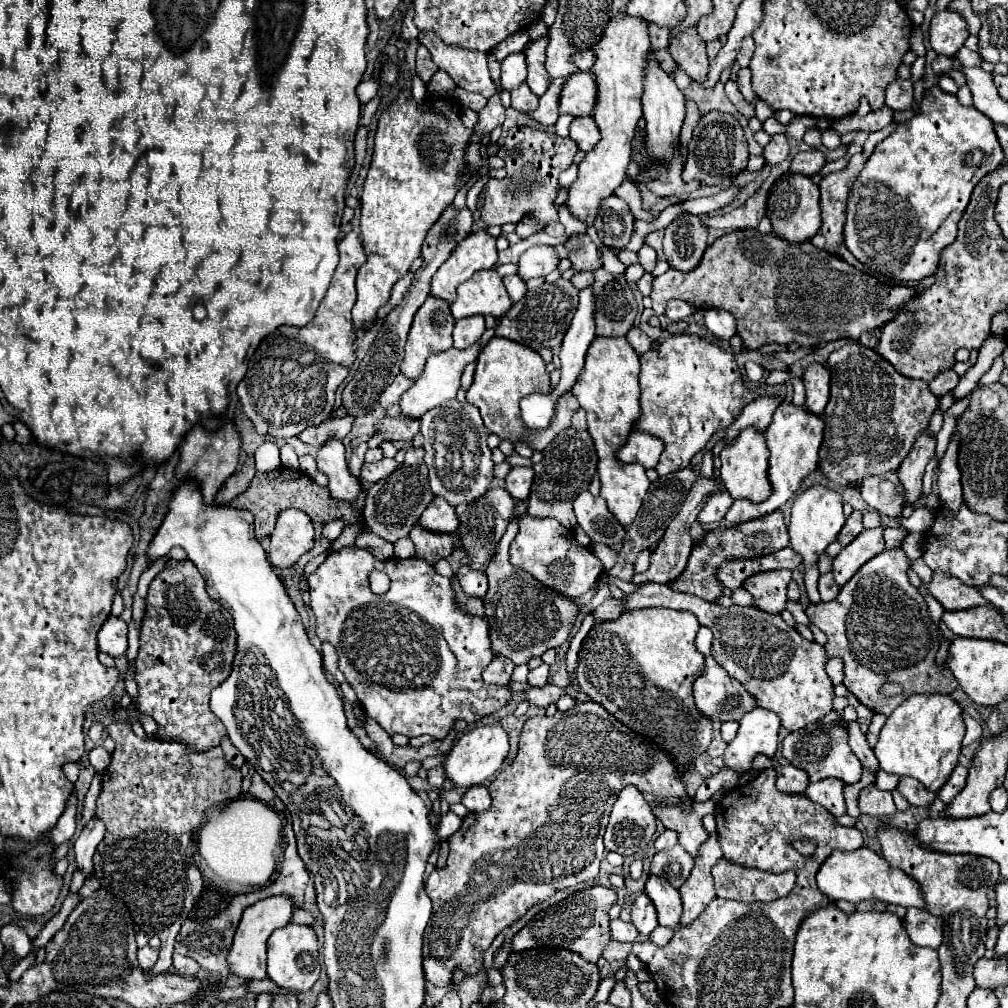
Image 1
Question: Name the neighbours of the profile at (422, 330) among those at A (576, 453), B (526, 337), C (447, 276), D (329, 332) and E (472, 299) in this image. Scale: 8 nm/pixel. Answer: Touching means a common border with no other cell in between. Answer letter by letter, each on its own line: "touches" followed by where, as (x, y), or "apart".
A: apart
B: apart
C: touches (440, 298)
D: apart
E: touches (451, 312)

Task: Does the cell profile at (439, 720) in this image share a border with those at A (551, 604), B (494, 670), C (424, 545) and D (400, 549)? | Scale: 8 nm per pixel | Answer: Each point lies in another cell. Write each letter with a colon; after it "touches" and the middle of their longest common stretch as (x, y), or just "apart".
A: touches (489, 637)
B: touches (485, 681)
C: touches (424, 560)
D: touches (404, 558)

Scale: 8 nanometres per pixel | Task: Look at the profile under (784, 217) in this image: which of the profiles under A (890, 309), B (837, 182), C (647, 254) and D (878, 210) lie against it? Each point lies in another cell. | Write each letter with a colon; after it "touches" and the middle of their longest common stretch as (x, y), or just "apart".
A: touches (787, 241)
B: touches (819, 205)
C: apart
D: apart

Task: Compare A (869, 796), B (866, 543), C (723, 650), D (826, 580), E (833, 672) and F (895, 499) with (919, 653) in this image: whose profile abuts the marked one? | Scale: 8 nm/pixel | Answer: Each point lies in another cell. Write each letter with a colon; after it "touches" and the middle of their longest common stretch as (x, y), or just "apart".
A: apart
B: touches (863, 565)
C: touches (825, 652)
D: touches (833, 599)
E: touches (842, 666)
F: apart

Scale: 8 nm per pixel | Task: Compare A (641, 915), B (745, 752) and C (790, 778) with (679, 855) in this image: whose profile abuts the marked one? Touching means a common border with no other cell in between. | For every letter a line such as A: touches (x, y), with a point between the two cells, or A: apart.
A: apart
B: apart
C: apart

